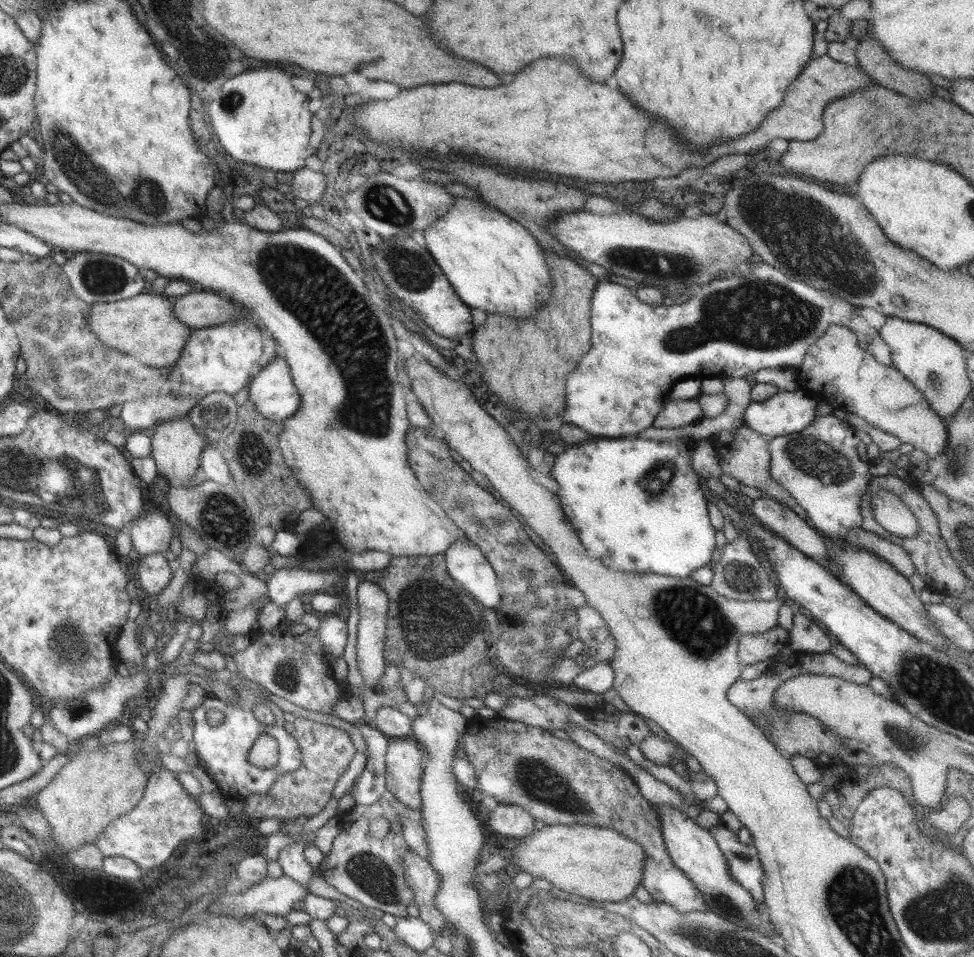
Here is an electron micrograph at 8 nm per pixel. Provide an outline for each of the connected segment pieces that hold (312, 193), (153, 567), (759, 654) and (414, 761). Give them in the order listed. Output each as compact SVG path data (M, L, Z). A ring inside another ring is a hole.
M301 167L294 172L288 188L281 188L281 190L285 190L290 198L317 203L323 195L325 185L325 176L320 171L314 172Z
M153 553L139 558L137 563L137 580L145 598L152 599L167 584L172 577L172 568L164 553Z
M779 625L773 626L761 634L739 636L737 656L743 666L753 664L776 655L781 648L789 646L788 642L788 632Z
M391 737L388 740L384 758L384 782L387 792L404 808L421 808L419 786L423 760L423 750L413 738Z

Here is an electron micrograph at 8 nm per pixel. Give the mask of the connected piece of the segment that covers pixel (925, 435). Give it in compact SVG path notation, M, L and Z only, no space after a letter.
M829 324L821 338L809 344L807 354L803 356L803 362L788 369L797 375L801 389L818 403L825 400L825 394L837 394L837 404L841 404L845 412L859 416L872 428L879 428L882 432L895 436L901 443L911 444L914 449L922 451L927 459L935 459L948 440L944 420L931 410L922 394L899 371L895 370L895 367L875 361L869 350L859 348L857 342L855 333L849 328L839 324Z

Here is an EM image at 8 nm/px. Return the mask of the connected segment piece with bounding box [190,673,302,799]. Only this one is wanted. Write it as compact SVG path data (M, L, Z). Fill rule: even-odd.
M230 674L229 687L233 688L233 692L237 694L237 703L227 703L226 700L219 700L209 694L203 703L190 710L193 721L192 742L194 742L194 752L199 760L199 765L213 774L217 788L223 792L225 797L240 799L247 795L260 795L267 793L267 789L271 784L275 783L275 779L279 775L291 773L302 764L302 754L297 744L297 740L283 729L283 710L280 710L265 694L261 691L255 691L249 686L245 686L242 678L236 674ZM257 704L264 704L270 709L274 716L274 723L265 725L253 718L251 708ZM211 708L218 709L223 713L223 722L215 726L207 723L207 712L211 712ZM259 734L269 734L275 742L277 742L277 763L267 769L249 764L247 760L249 748L253 746L255 738Z

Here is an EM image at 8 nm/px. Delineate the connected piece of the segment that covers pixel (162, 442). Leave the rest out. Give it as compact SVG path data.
M188 416L180 420L167 420L155 425L150 431L150 456L156 465L156 472L165 478L166 482L174 482L178 486L188 486L194 479L199 468L199 460L207 439L198 434Z

